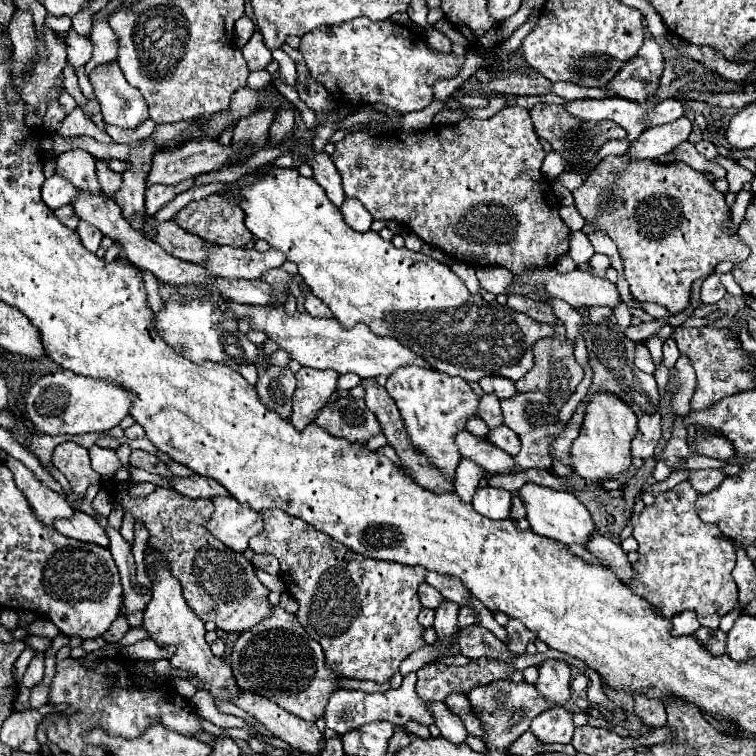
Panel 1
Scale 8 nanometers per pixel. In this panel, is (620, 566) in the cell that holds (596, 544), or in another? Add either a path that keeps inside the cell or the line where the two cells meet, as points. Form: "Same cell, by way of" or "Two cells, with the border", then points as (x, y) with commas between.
Same cell, by way of (614, 549)

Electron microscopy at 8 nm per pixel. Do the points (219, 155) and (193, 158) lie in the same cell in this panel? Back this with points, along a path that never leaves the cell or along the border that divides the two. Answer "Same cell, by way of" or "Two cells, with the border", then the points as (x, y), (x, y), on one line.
Same cell, by way of (209, 160)

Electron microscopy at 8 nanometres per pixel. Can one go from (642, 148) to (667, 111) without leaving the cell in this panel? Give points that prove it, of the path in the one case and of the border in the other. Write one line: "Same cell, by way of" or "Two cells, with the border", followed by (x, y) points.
Two cells, with the border (649, 127), (661, 126), (664, 124), (669, 124), (670, 122), (675, 122), (678, 118), (681, 118), (684, 115)

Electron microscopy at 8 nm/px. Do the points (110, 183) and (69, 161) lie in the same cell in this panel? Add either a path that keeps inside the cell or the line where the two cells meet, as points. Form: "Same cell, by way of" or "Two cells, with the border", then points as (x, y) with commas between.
Two cells, with the border (96, 159), (97, 177), (100, 181), (100, 186), (103, 194)

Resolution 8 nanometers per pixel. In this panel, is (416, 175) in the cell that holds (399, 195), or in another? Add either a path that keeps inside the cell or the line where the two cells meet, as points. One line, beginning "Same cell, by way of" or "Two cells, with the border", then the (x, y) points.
Same cell, by way of (402, 182)

